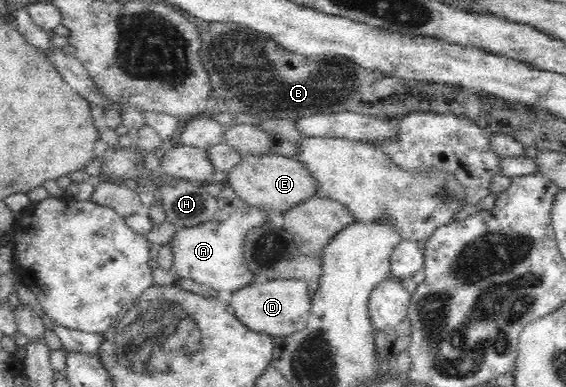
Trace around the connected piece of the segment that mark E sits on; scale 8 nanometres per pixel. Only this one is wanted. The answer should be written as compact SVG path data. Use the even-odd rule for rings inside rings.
M273 153L262 156L244 155L243 161L226 175L223 184L231 186L243 201L268 212L274 210L281 213L306 199L317 197L320 190L320 183L303 161Z

